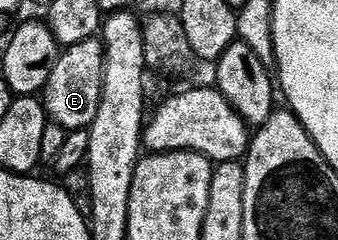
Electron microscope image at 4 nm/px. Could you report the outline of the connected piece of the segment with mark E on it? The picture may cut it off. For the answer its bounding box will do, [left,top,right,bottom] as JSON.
[42,38,104,133]

